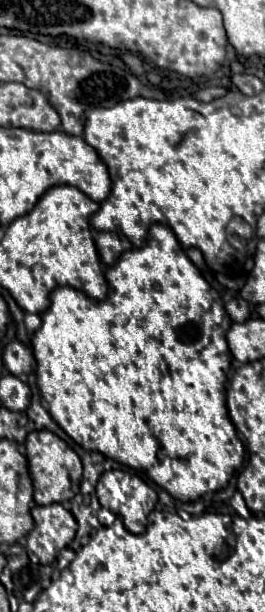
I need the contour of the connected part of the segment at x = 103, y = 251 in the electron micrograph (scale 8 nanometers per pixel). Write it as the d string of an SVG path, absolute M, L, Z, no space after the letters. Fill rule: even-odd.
M97 232L95 234L95 244L101 256L101 262L105 266L113 264L125 250L129 250L129 240L125 240L125 236L121 236L119 232Z

